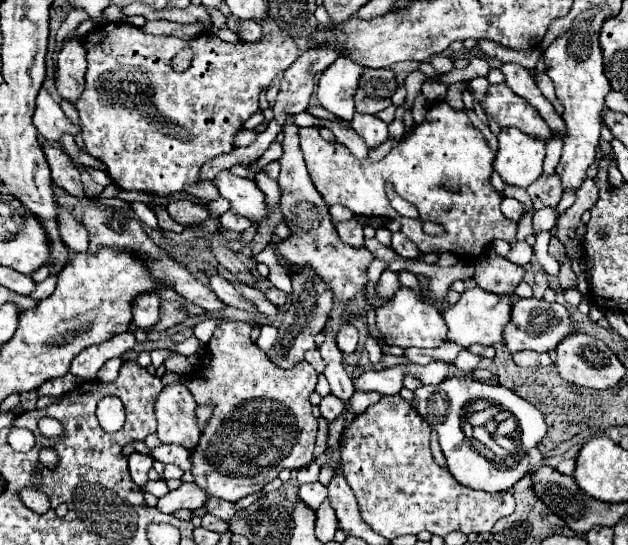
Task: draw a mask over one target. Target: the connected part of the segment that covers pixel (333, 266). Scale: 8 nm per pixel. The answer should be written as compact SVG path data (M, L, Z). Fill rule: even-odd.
M288 114L286 116L286 124L282 128L284 140L282 140L282 158L280 158L280 190L282 190L282 212L286 218L286 224L292 230L292 238L284 240L282 244L278 244L278 254L284 256L290 266L312 266L316 270L318 276L324 278L324 282L330 284L332 292L334 292L334 300L348 300L354 298L358 292L362 292L366 288L366 270L370 266L370 262L374 260L374 256L366 250L366 248L352 248L346 246L332 220L328 214L328 206L324 204L322 196L318 194L318 190L312 186L312 180L308 176L302 152L300 152L300 142L298 142L298 126L294 124L294 116Z

